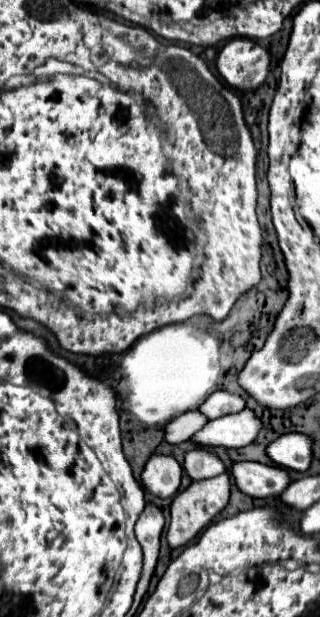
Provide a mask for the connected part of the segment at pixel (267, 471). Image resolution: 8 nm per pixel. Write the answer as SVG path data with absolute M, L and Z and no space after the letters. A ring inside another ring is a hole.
M235 462L231 476L235 478L239 490L253 498L279 496L293 482L287 470L261 462Z

